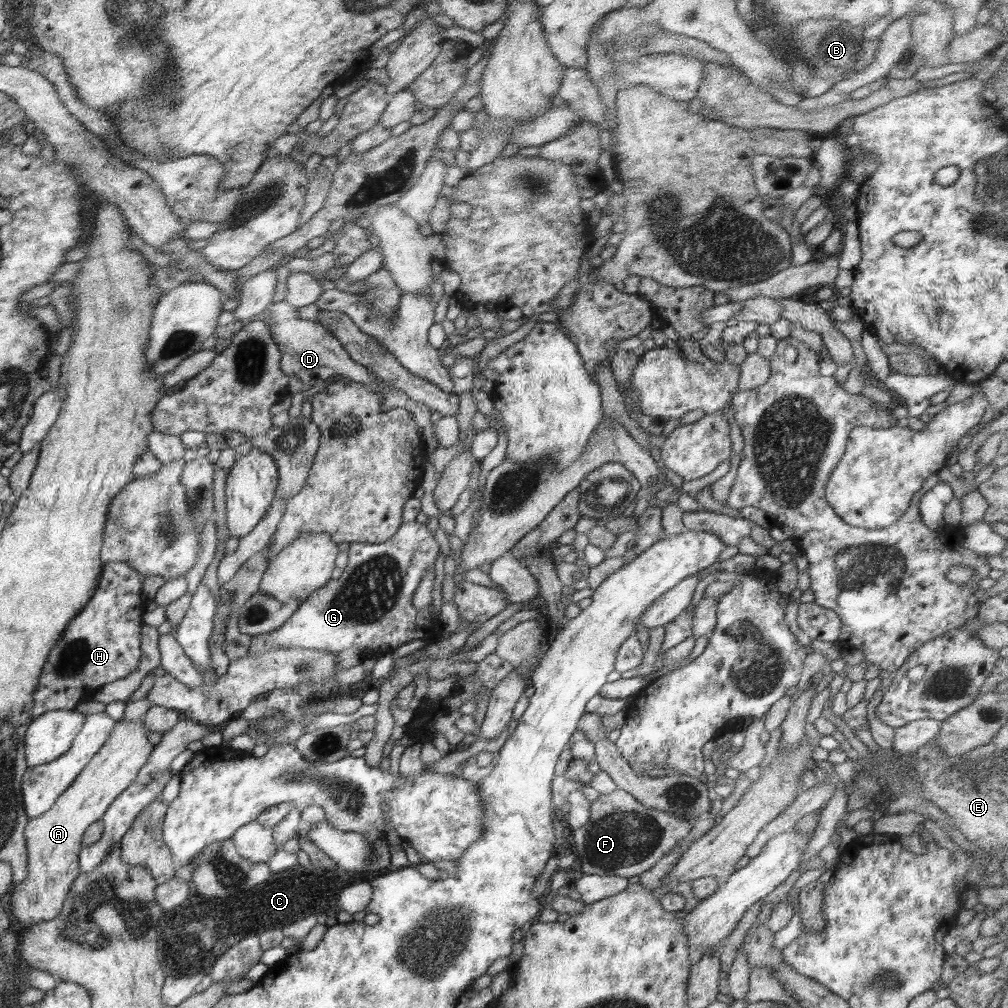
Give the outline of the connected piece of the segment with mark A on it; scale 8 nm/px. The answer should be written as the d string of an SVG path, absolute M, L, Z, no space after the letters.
M122 718L105 746L93 756L92 762L57 803L44 815L29 819L25 827L29 876L25 882L16 882L10 894L10 914L20 924L31 928L38 922L54 920L60 914L72 882L81 874L78 854L84 846L85 831L104 818L114 800L133 785L154 750L155 746L146 738L147 732L144 720L139 718L136 723L127 724Z

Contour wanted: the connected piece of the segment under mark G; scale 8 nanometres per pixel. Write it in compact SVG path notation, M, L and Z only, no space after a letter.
M409 498L403 508L403 519L399 529L386 542L370 544L348 543L348 563L340 578L330 579L305 601L300 603L298 610L286 622L272 632L251 635L250 654L264 655L273 649L316 649L328 650L338 655L343 650L356 648L363 658L380 658L398 649L414 638L434 642L442 627L437 616L427 610L414 608L412 597L416 587L426 571L433 570L440 544L434 539L426 524L418 523L416 515L421 511L420 499Z

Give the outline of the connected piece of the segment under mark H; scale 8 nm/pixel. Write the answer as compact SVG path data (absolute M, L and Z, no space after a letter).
M106 562L104 564L104 570L101 572L100 582L97 584L97 590L94 591L93 598L89 600L89 603L81 610L82 616L78 616L78 620L74 620L74 624L69 624L70 628L66 627L66 636L62 635L58 641L58 648L54 648L54 652L50 652L49 659L46 660L45 666L42 667L40 683L37 685L36 695L33 702L33 718L49 712L50 710L74 710L74 704L78 704L86 694L92 694L94 690L92 688L100 688L104 684L110 684L110 682L116 682L116 680L122 680L122 678L130 677L132 672L136 670L138 664L140 664L140 658L142 658L141 648L141 626L142 624L142 582L144 582L144 575L138 572L133 565L127 562Z

